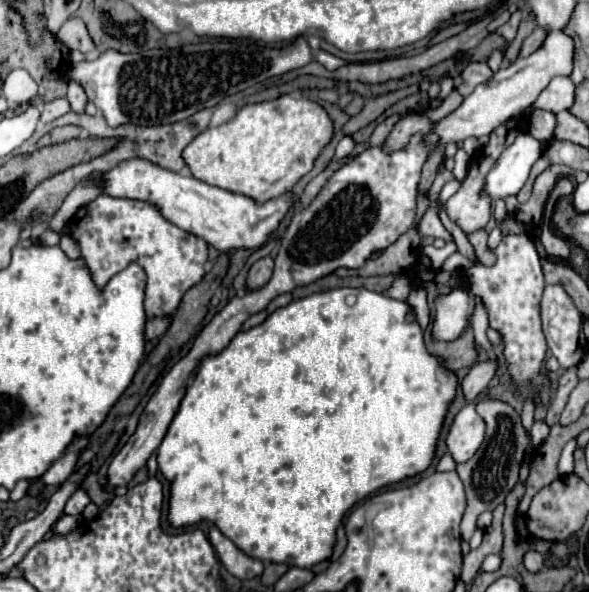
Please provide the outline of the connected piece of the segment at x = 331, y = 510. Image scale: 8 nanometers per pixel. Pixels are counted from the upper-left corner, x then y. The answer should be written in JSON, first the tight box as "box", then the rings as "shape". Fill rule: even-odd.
{"box":[156,288,458,568],"shape":[[[334,288],[292,300],[288,306],[272,312],[260,326],[238,332],[222,352],[204,356],[198,364],[192,384],[186,388],[186,394],[162,444],[156,450],[158,470],[166,480],[172,480],[168,498],[168,522],[174,528],[184,528],[208,520],[242,552],[258,560],[312,568],[314,564],[330,558],[336,544],[336,528],[356,502],[364,500],[368,494],[374,494],[382,486],[400,482],[408,476],[424,472],[430,466],[448,404],[456,396],[458,378],[446,370],[438,358],[426,352],[422,342],[422,328],[416,322],[406,322],[408,312],[410,308],[406,302],[392,300],[366,288]],[[346,298],[356,300],[352,306],[348,306]]]}

